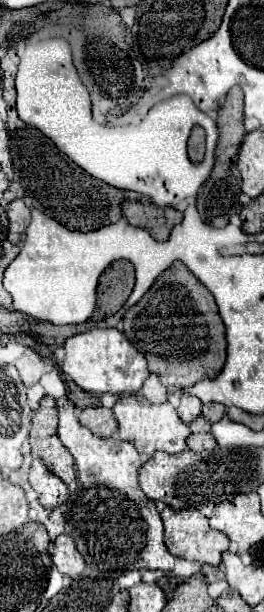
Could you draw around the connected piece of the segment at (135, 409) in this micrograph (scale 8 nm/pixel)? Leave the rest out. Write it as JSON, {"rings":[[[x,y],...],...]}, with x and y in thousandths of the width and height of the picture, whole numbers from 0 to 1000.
{"rings":[[[534,642],[519,645],[458,645],[443,658],[428,662],[436,685],[451,691],[451,714],[466,721],[489,721],[511,727],[527,740],[549,747],[572,747],[587,737],[625,737],[625,740],[686,740],[708,727],[701,717],[716,714],[716,694],[693,691],[663,672],[663,665],[625,655],[625,658],[564,658]]]}

